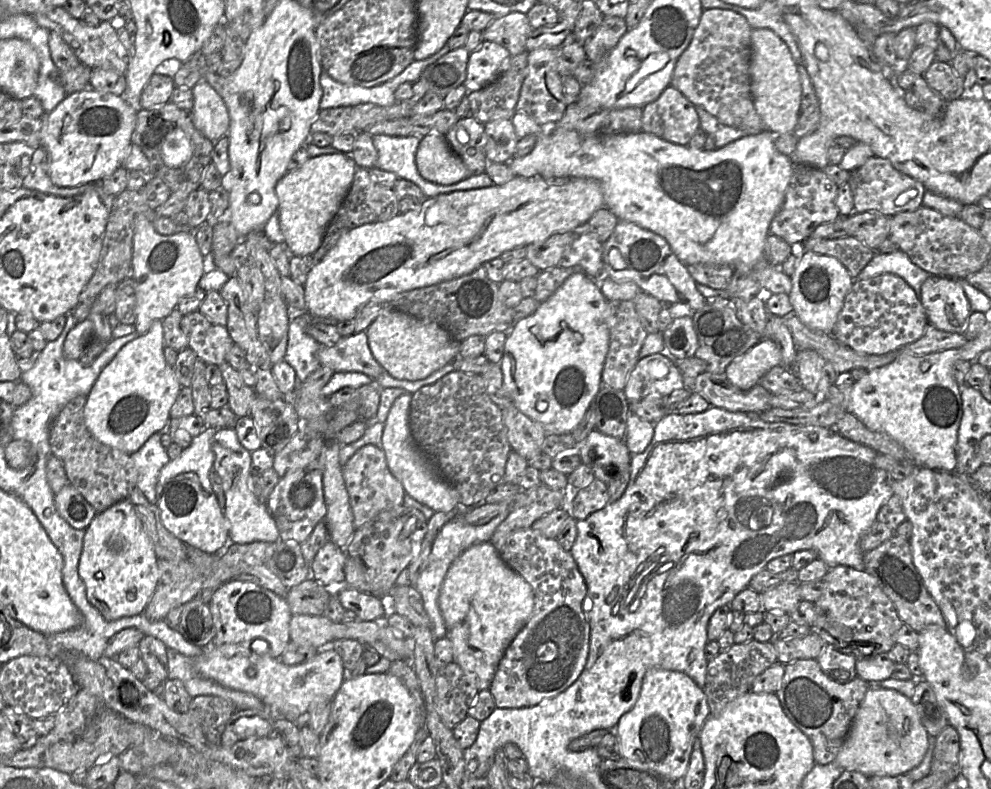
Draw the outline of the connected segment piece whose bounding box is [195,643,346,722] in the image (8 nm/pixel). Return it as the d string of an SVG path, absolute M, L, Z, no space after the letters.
M208 643L202 647L202 654L195 658L196 670L203 677L224 687L256 696L265 705L272 707L273 719L285 718L296 722L299 717L306 717L309 709L315 705L332 701L346 679L342 659L333 648L316 648L318 652L310 661L289 666L282 663L279 657L271 657L268 652L264 655L253 653L250 645L240 643L214 646Z

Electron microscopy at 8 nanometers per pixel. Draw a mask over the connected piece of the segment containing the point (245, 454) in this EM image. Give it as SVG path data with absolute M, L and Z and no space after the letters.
M219 429L212 439L212 450L215 455L213 471L221 478L225 496L223 514L228 522L229 541L234 544L278 541L279 531L266 503L260 501L250 490L251 452L241 445L235 429Z

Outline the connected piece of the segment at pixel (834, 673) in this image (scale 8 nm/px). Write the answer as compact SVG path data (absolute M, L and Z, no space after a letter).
M826 645L817 661L821 669L839 683L849 682L857 677L857 658L852 654L842 653L832 645Z

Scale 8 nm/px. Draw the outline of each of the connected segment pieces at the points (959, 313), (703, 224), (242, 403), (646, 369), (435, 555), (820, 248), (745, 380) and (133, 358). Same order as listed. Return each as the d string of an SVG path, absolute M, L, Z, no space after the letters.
M931 275L921 285L920 301L929 324L946 332L964 333L972 309L955 279Z
M516 112L512 124L519 139L537 135L533 150L507 163L515 177L545 179L590 178L601 185L605 207L620 221L628 221L663 237L685 265L696 263L756 264L763 255L772 219L780 210L793 173L791 159L775 147L775 134L761 130L721 148L706 151L678 145L645 132L583 136L580 133L543 127L528 115Z
M228 362L218 367L222 372L224 385L227 389L227 406L238 418L250 416L252 402L256 395L254 389L244 384L240 373Z
M661 353L640 358L623 389L629 402L667 397L684 388L678 367Z
M460 507L457 510L456 515L441 528L432 543L428 564L414 584L414 588L419 592L424 609L431 620L434 639L440 639L447 636L447 626L439 607L440 589L447 571L460 554L469 547L476 543L490 541L497 527L509 515L509 512L501 512L488 523L474 526L463 520L462 514L464 512L465 509Z
M852 236L837 239L808 238L802 247L804 251L838 259L854 280L875 255L874 249Z
M763 338L745 354L734 359L724 373L734 386L747 390L778 365L784 365L779 346L773 340Z
M155 321L144 335L123 346L101 371L86 399L86 426L99 442L133 454L154 433L168 426L170 410L181 388L164 357L162 321Z

